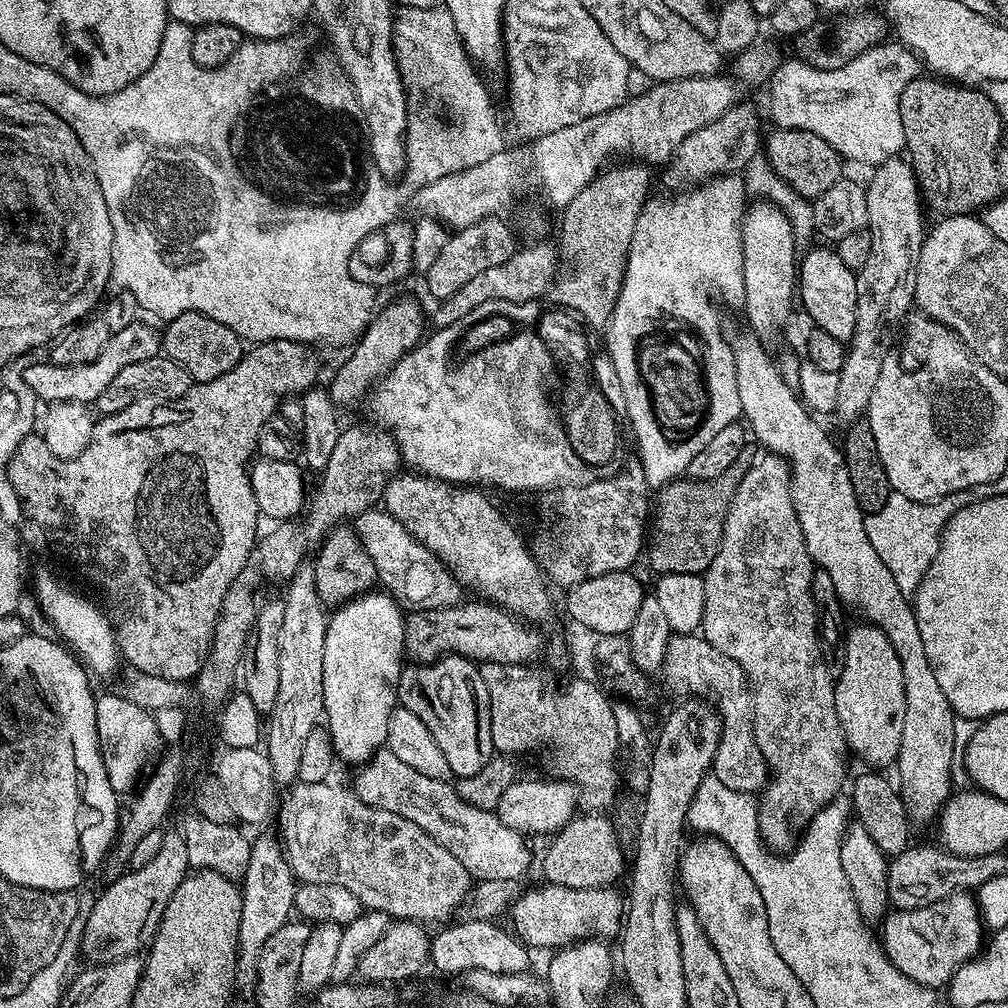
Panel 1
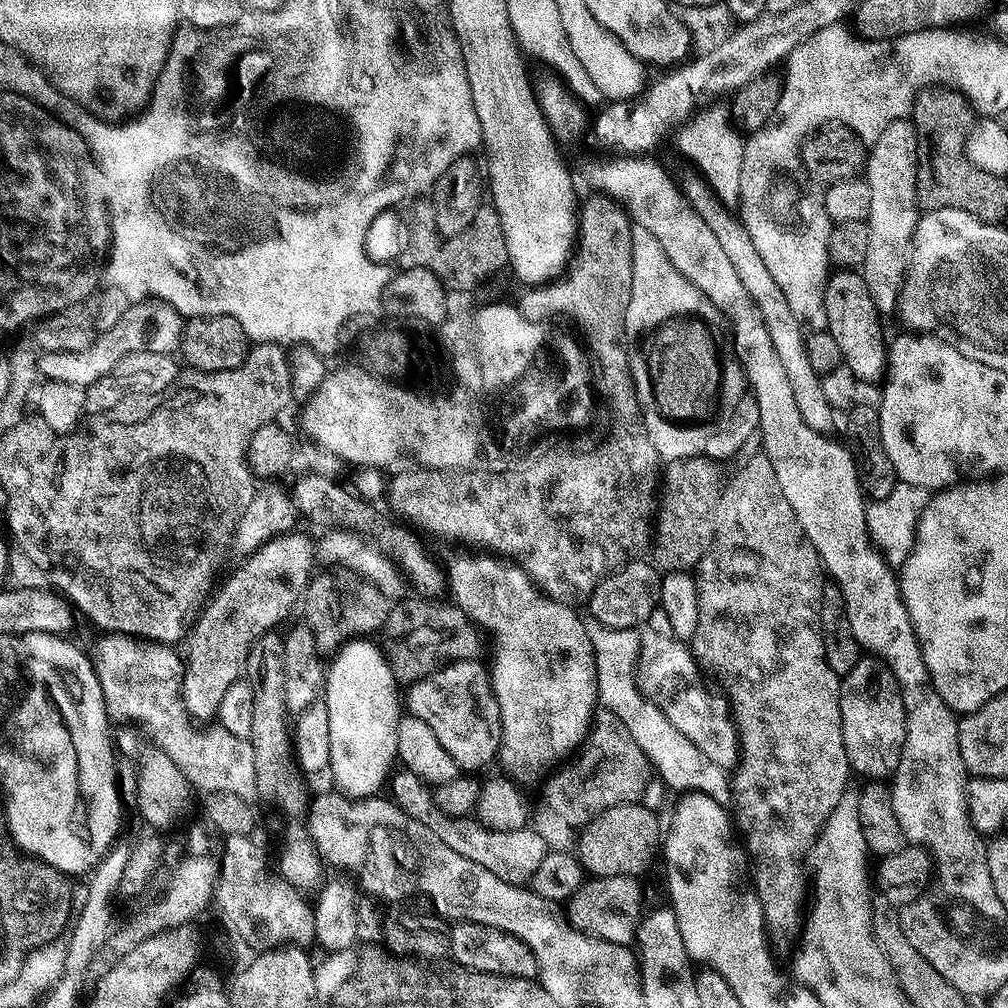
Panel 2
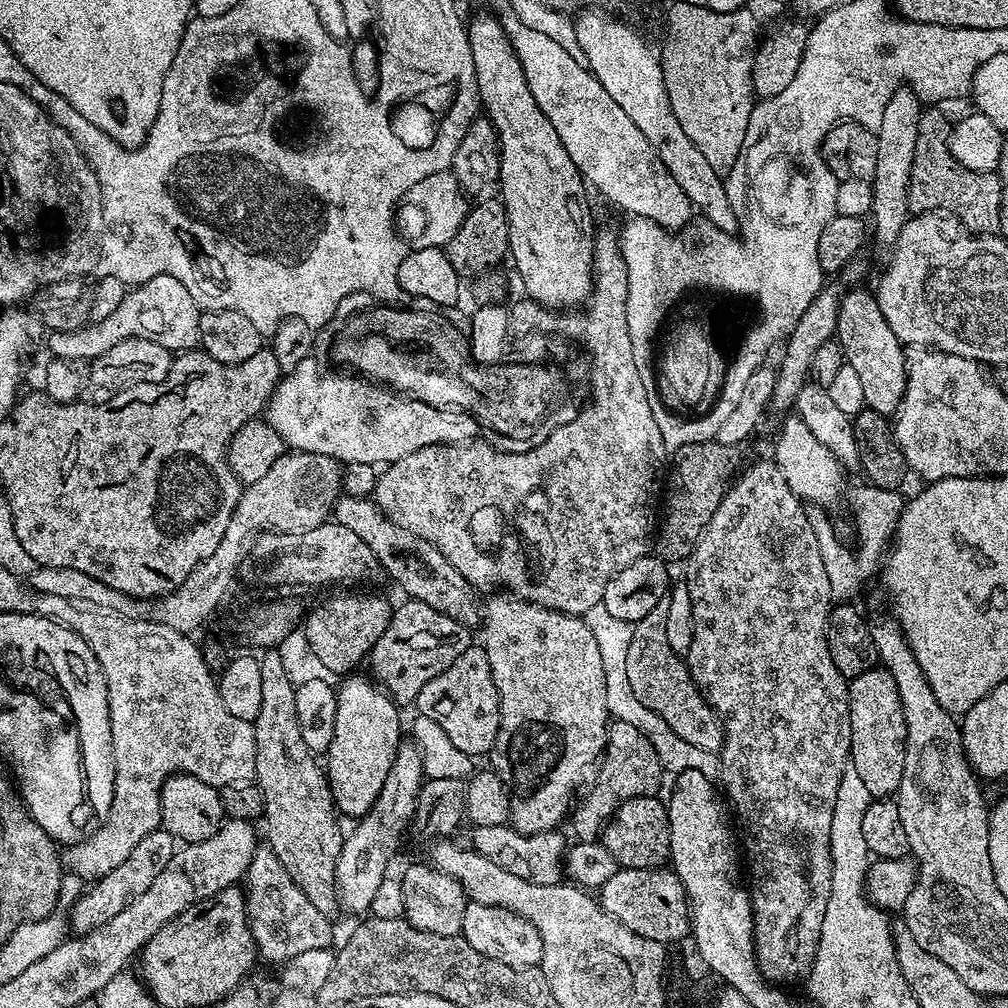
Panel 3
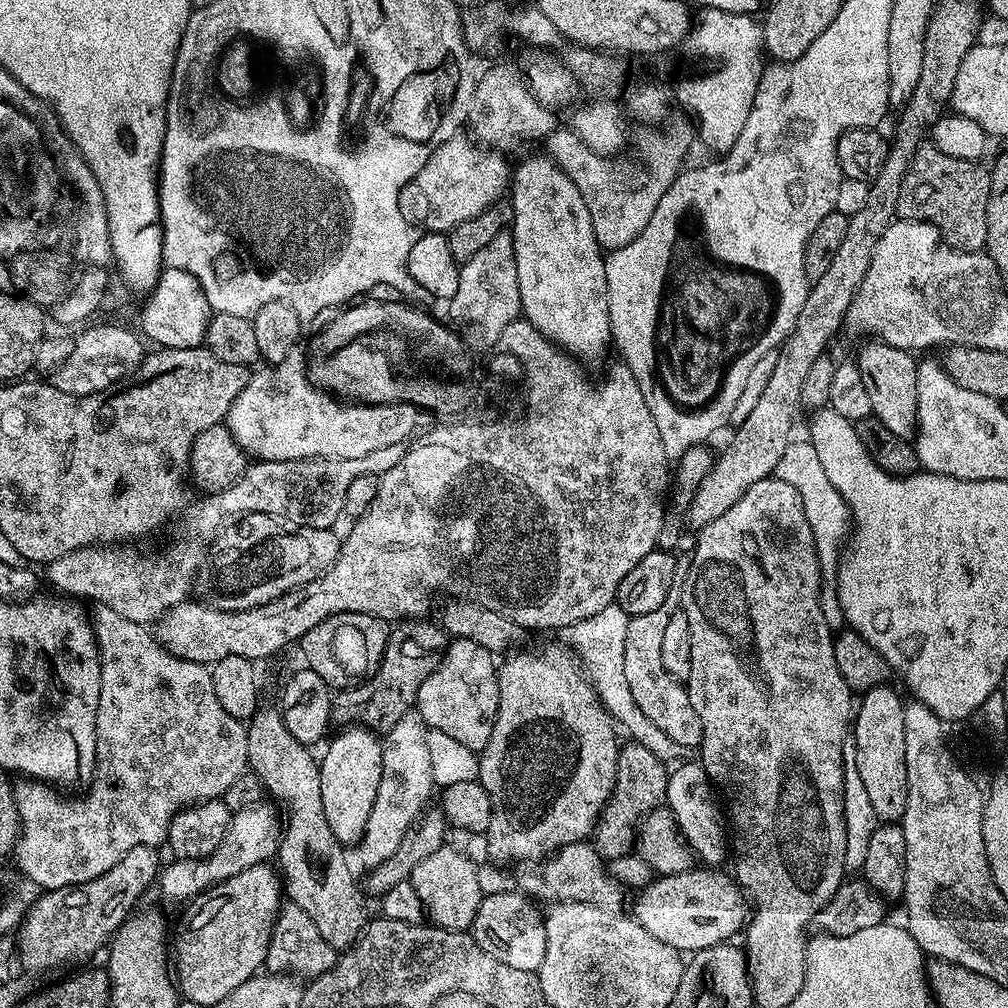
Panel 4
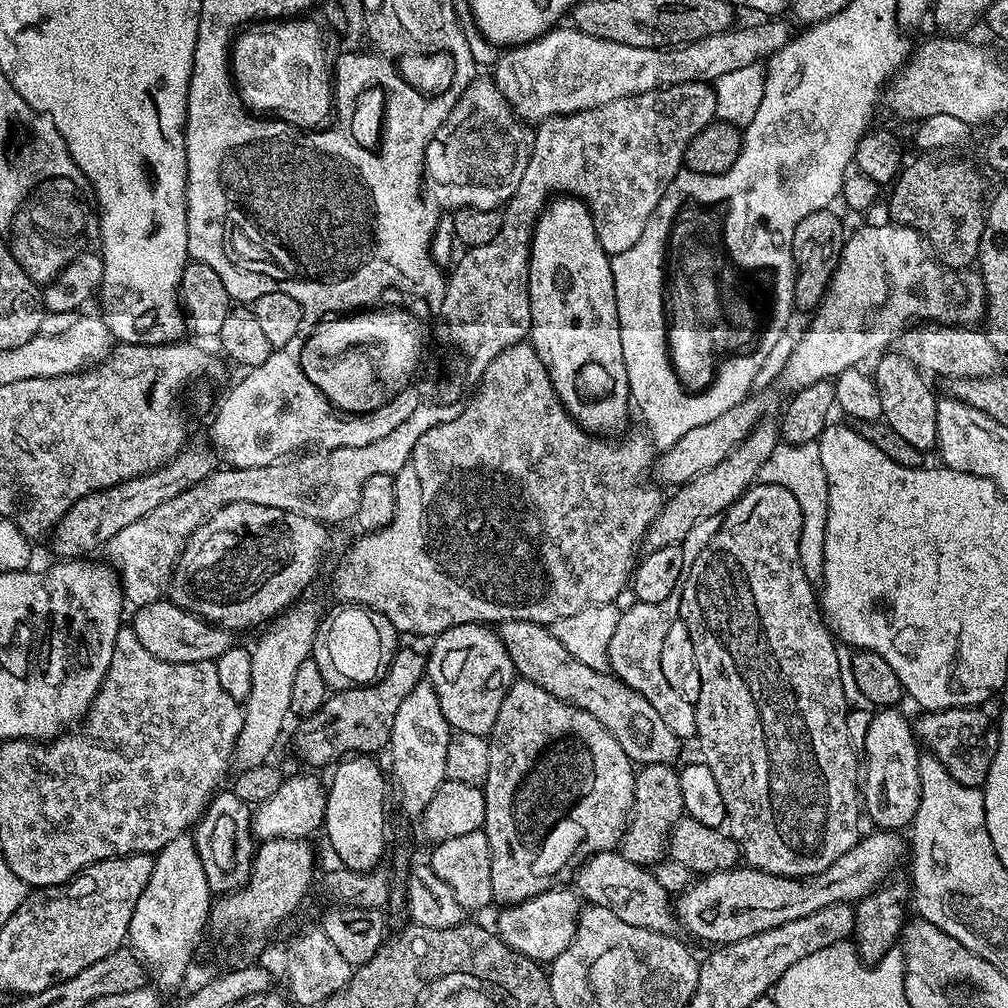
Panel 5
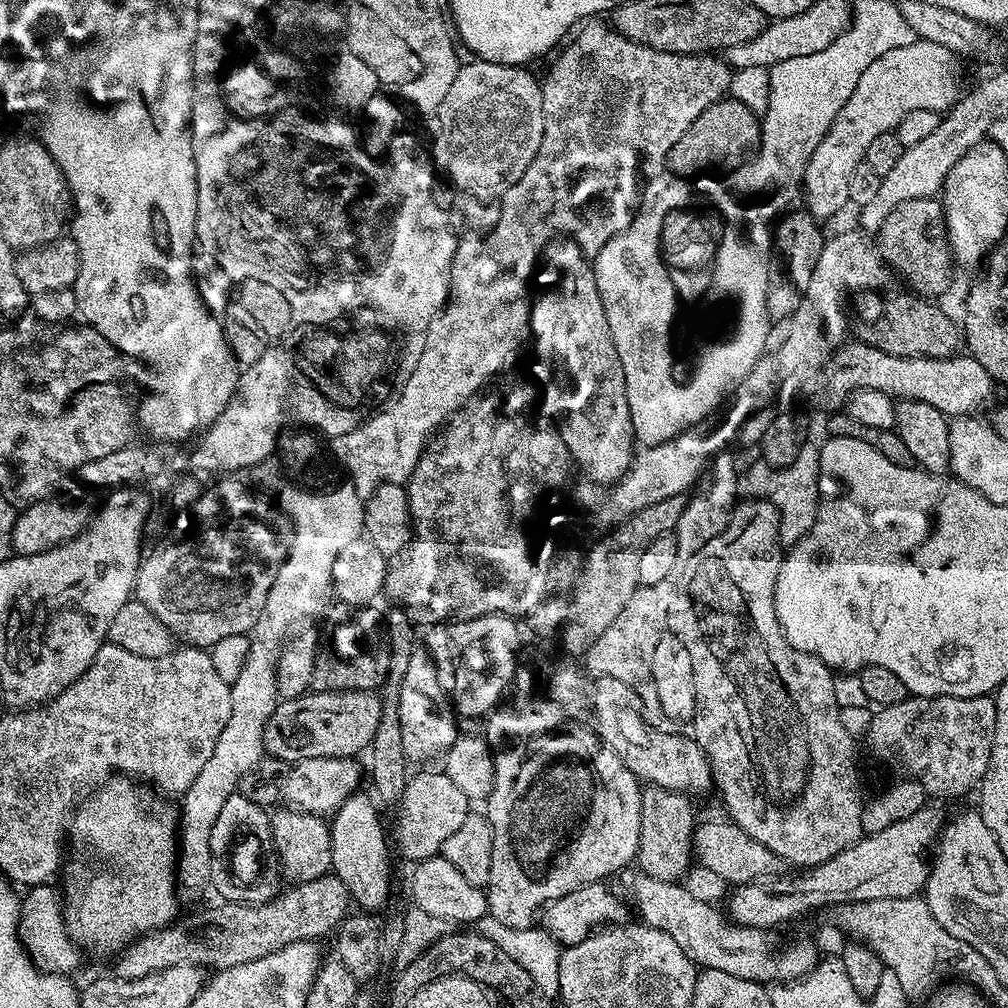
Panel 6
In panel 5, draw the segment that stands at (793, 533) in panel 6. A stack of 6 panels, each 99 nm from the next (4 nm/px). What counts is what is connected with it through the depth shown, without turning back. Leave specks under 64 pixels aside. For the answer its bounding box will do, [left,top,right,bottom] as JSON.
[757,442,828,582]

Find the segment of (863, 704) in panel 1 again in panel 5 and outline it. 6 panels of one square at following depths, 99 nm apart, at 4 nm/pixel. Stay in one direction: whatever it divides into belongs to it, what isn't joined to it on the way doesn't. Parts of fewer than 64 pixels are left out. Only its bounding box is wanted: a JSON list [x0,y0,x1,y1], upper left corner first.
[862,707,920,830]

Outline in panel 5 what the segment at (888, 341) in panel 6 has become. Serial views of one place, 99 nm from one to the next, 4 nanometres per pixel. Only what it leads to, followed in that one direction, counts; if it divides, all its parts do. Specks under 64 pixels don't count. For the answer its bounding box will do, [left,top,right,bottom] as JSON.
[898,322,1002,381]

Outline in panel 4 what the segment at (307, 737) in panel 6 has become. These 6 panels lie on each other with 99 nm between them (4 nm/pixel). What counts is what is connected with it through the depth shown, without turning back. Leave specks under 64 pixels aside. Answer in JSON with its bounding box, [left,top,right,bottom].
[332,622,446,730]

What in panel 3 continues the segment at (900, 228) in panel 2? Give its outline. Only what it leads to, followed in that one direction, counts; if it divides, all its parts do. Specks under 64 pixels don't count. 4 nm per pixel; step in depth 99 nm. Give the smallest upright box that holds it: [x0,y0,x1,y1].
[870,86,922,245]

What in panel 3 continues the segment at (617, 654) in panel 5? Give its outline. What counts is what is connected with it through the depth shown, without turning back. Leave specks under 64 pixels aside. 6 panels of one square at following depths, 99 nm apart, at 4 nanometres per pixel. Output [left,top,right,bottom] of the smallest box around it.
[626,604,724,753]

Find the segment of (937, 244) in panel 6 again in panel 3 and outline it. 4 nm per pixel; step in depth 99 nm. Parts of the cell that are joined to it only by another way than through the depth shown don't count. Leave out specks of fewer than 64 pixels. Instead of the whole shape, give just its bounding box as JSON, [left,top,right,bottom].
[908,106,1002,234]

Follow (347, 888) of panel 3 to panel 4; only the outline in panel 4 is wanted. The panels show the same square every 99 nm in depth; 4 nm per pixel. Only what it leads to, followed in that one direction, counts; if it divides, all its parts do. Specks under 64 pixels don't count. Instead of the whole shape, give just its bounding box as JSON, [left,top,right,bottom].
[356,710,434,869]

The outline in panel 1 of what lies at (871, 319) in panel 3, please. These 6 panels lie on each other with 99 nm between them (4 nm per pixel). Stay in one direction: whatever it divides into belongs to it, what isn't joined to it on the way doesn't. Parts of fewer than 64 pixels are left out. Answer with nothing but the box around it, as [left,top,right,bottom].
[798,247,858,341]

